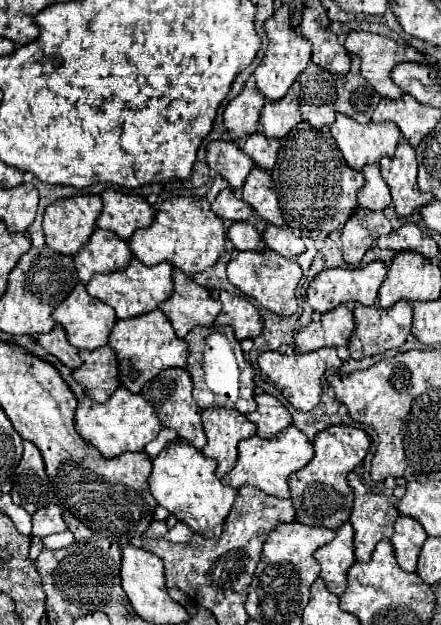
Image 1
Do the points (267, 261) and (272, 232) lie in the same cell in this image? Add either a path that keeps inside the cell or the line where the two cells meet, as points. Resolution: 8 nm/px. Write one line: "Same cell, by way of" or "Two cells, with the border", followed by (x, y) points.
Two cells, with the border (266, 249), (272, 249), (274, 252), (279, 253), (279, 255), (282, 255), (287, 259), (294, 259)

